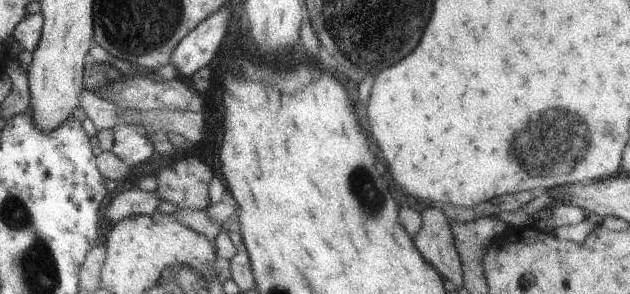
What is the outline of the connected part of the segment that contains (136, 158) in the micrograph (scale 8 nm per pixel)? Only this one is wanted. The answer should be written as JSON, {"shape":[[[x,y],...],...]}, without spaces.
{"shape":[[[123,122],[119,127],[113,127],[110,130],[113,133],[113,145],[110,151],[128,168],[149,159],[153,147],[149,141],[148,132],[144,128]]]}

